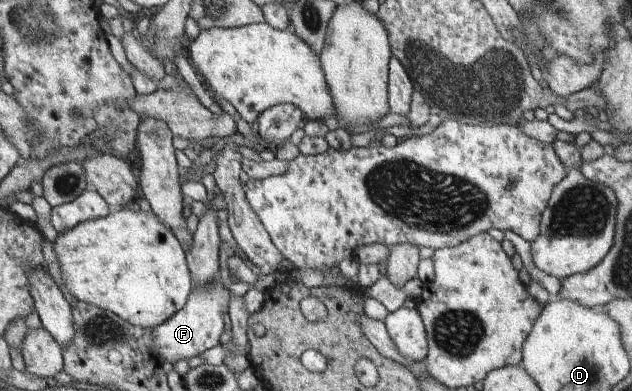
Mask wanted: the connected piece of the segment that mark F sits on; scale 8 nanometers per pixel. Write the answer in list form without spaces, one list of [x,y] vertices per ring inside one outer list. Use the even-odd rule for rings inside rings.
[[[217,277],[209,286],[195,287],[188,297],[187,303],[177,313],[174,313],[165,323],[152,329],[154,332],[154,347],[151,353],[159,361],[175,363],[180,359],[203,354],[207,349],[219,344],[219,337],[223,331],[225,317],[231,292],[225,289]]]

